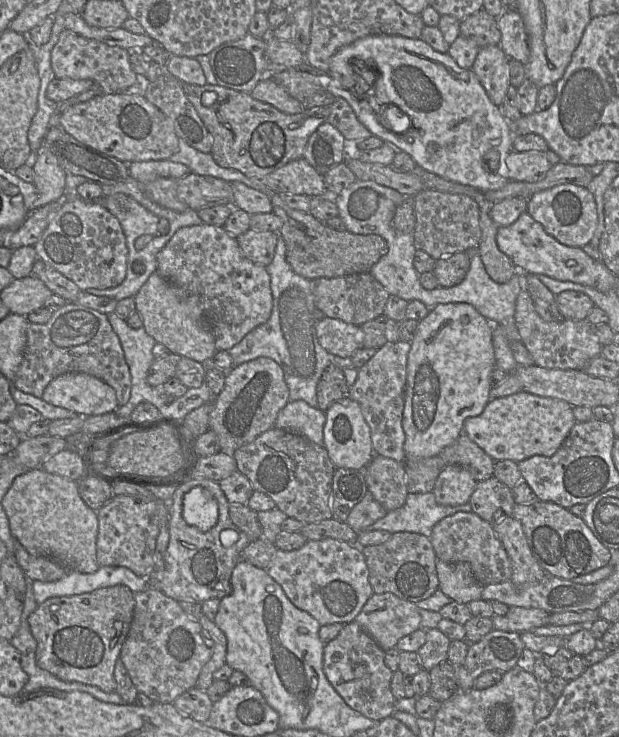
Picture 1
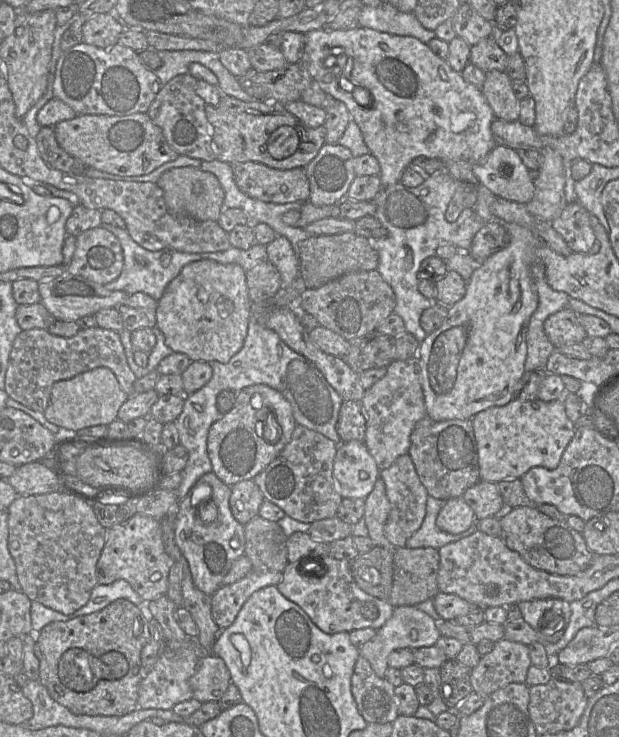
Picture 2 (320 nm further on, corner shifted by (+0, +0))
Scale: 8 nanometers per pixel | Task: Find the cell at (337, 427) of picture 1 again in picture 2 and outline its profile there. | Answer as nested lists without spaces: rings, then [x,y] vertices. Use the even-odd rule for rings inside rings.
[[[364,442],[340,443],[334,460],[333,477],[343,498],[366,499],[380,470]]]

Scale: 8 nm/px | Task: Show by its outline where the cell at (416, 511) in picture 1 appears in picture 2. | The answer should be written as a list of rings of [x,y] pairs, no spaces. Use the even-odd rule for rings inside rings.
[[[428,496],[425,518],[421,527],[407,540],[406,546],[408,548],[432,547],[440,549],[450,542],[463,539],[463,532],[450,534],[439,529],[436,524],[438,514],[446,501]]]

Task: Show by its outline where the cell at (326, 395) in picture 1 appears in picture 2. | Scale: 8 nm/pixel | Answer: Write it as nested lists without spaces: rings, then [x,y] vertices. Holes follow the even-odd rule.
[[[343,401],[339,411],[336,431],[342,443],[354,440],[365,441],[366,415],[361,402]]]

